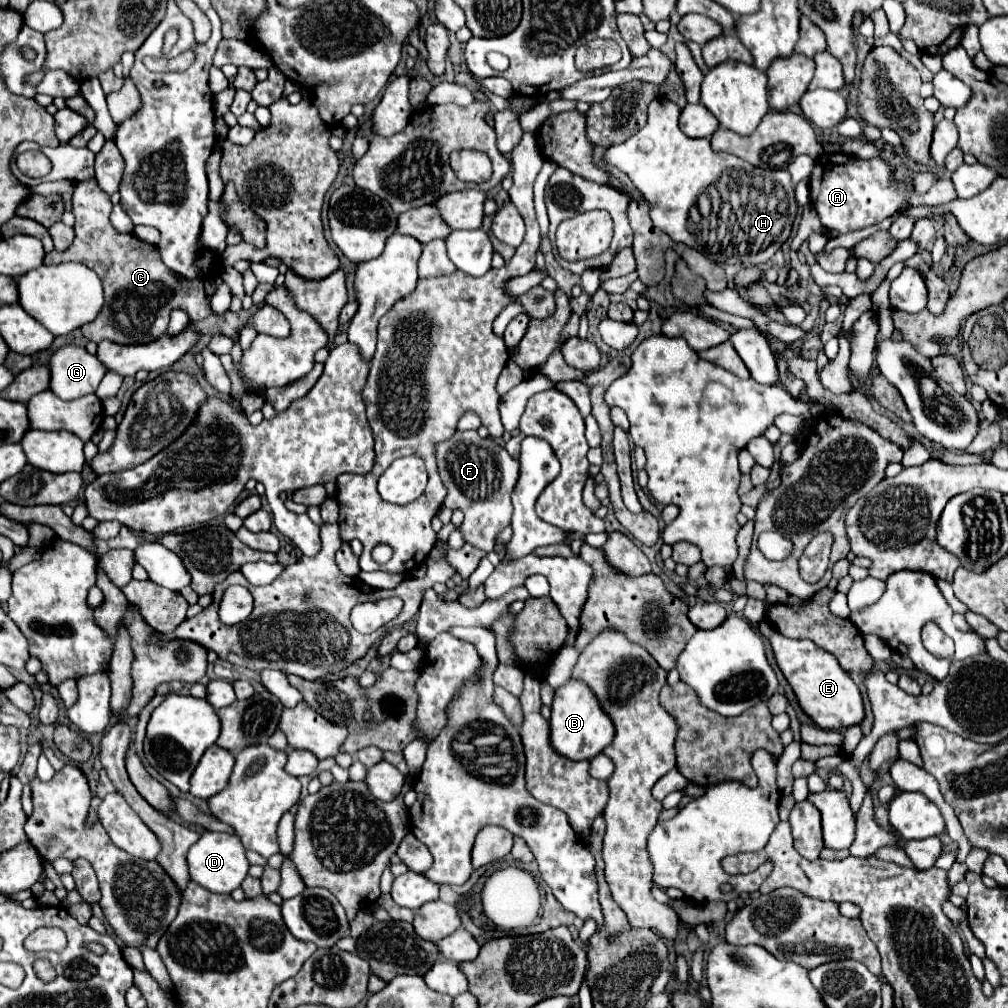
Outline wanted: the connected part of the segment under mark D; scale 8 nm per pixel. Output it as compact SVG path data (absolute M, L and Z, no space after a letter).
M205 831L201 835L201 839L195 845L191 845L191 849L187 853L187 863L189 863L189 871L191 871L191 881L203 885L205 889L209 889L213 893L235 891L243 883L243 879L247 877L247 871L249 871L245 847L243 847L241 839L231 833Z

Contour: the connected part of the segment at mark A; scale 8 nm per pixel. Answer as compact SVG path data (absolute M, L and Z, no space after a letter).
M823 153L815 159L815 169L809 177L811 205L819 215L825 229L835 229L837 233L849 233L877 225L879 221L891 217L897 209L905 205L905 197L911 197L911 205L945 205L957 195L953 193L953 183L945 177L933 183L929 193L915 193L911 185L893 177L895 171L885 159L857 159L845 153Z

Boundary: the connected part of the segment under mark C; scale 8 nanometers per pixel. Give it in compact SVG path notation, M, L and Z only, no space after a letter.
M95 177L79 181L75 185L73 213L77 217L73 243L61 253L47 253L45 263L51 265L77 261L85 263L99 275L105 291L105 305L93 323L81 327L81 333L89 341L99 343L103 339L109 339L123 345L155 341L161 333L167 331L169 313L173 309L185 309L191 321L201 321L211 315L211 305L203 289L203 281L185 281L183 277L177 277L171 269L165 267L155 245L137 239L133 233L119 233L111 225L109 195L99 189Z

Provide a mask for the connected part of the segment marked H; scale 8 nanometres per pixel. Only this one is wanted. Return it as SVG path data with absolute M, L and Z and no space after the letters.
M657 97L649 105L647 125L621 145L605 151L603 161L619 171L627 173L643 197L651 205L651 221L657 229L667 233L673 241L685 243L691 249L703 253L715 263L765 263L781 245L789 239L797 213L791 175L785 169L759 169L751 163L711 149L709 139L691 139L681 133L679 121L681 109L665 99Z

